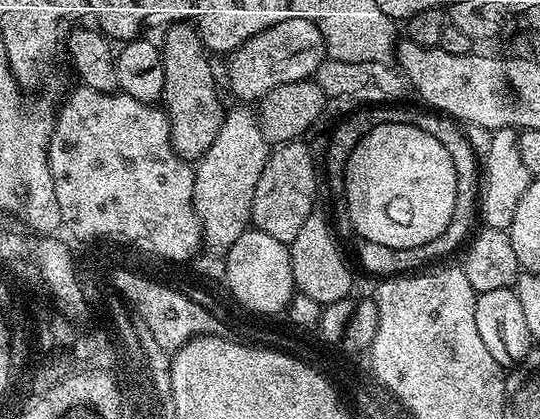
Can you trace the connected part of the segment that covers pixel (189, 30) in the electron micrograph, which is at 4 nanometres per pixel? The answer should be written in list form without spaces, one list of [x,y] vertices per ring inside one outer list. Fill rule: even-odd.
[[[193,22],[174,23],[165,28],[163,35],[166,36],[162,39],[163,47],[162,43],[160,47],[164,69],[162,99],[166,116],[170,119],[170,144],[181,159],[197,161],[210,148],[212,141],[216,141],[216,133],[220,133],[220,125],[226,119],[226,111],[214,84],[211,56]]]

